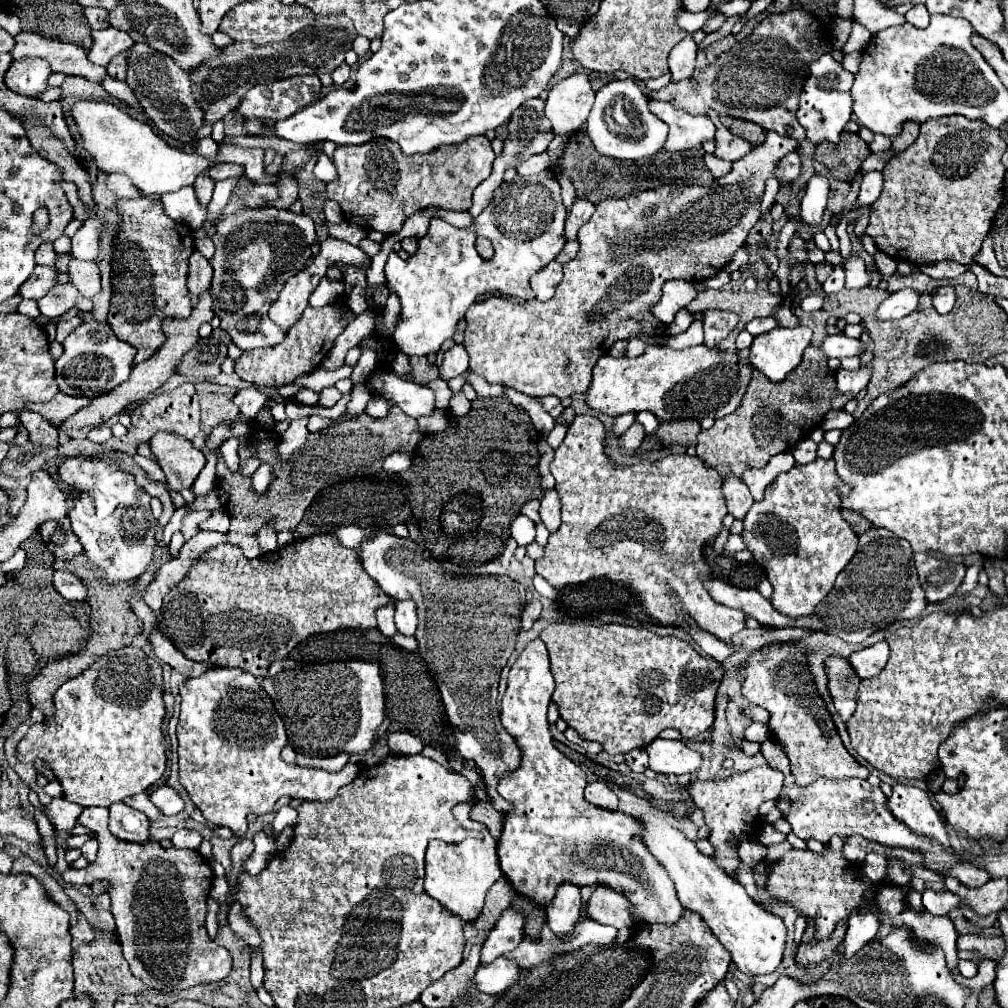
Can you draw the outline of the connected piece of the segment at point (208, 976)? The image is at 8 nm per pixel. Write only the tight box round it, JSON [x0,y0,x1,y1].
[63,807,231,993]

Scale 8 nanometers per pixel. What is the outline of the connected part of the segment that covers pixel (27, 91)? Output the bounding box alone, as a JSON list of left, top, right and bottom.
[5,59,51,97]

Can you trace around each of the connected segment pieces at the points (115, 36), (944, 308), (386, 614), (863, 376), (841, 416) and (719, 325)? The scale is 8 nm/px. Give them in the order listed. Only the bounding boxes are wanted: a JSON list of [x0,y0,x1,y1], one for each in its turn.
[[87,27,133,67],[931,285,955,313],[377,603,397,635],[837,363,871,393],[823,411,853,431],[703,311,739,347]]

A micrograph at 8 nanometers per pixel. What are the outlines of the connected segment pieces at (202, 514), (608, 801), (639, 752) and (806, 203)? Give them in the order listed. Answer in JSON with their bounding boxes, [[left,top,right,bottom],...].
[[181,510,211,541],[585,781,617,809],[627,749,649,773],[801,175,829,227]]

